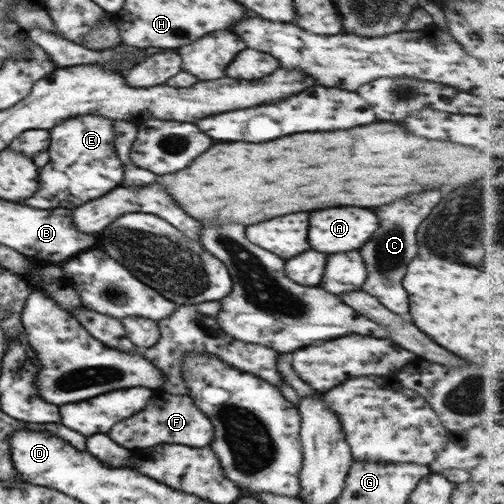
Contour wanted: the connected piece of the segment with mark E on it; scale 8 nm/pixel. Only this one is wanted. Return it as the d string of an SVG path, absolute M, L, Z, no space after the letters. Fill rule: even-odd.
M80 116L66 120L49 130L52 144L48 148L50 162L40 170L40 186L34 198L24 200L26 206L50 208L78 208L84 202L104 196L124 180L124 168L114 152L112 122L102 116Z

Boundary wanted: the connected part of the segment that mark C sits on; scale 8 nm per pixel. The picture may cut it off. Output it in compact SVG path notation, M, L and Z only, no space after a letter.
M428 190L428 192L420 192L414 196L396 200L386 206L378 206L376 216L380 218L380 228L360 250L367 270L362 290L371 296L376 296L380 304L384 304L388 310L400 316L408 316L408 294L402 288L402 278L406 274L406 264L418 254L416 230L440 200L442 200L440 190L438 192Z

